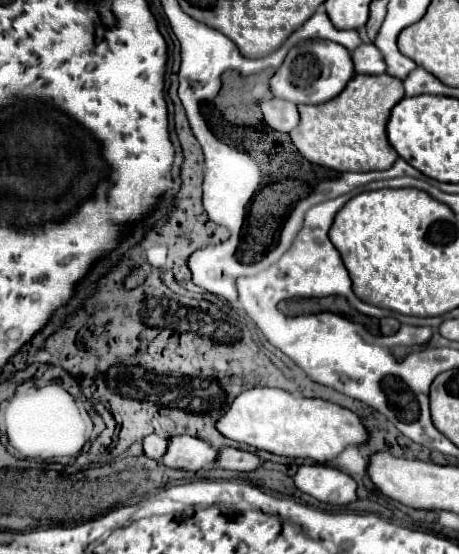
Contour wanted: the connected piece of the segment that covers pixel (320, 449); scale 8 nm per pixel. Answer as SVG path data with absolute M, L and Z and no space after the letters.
M255 387L241 393L231 409L217 421L217 429L227 439L247 443L253 447L267 447L275 455L313 459L317 463L327 463L343 453L347 447L361 447L369 441L369 431L361 419L335 403L323 399L293 397L283 389Z

